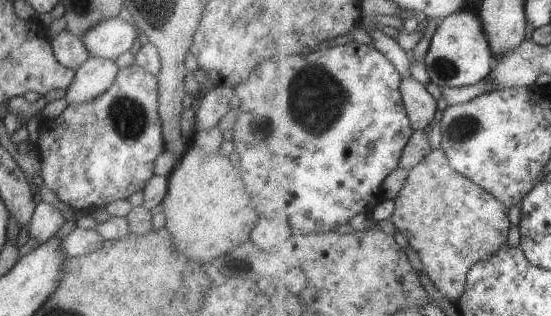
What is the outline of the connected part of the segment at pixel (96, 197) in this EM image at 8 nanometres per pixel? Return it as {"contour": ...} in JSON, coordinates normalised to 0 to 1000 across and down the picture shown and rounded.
{"contour":[[[243,196],[221,215],[207,266],[163,323],[123,329],[98,377],[82,377],[73,392],[71,443],[65,453],[74,500],[74,573],[113,636],[136,665],[187,658],[207,633],[229,633],[258,601],[281,551],[281,506],[299,475],[299,443],[290,380],[289,253],[285,237]]]}

